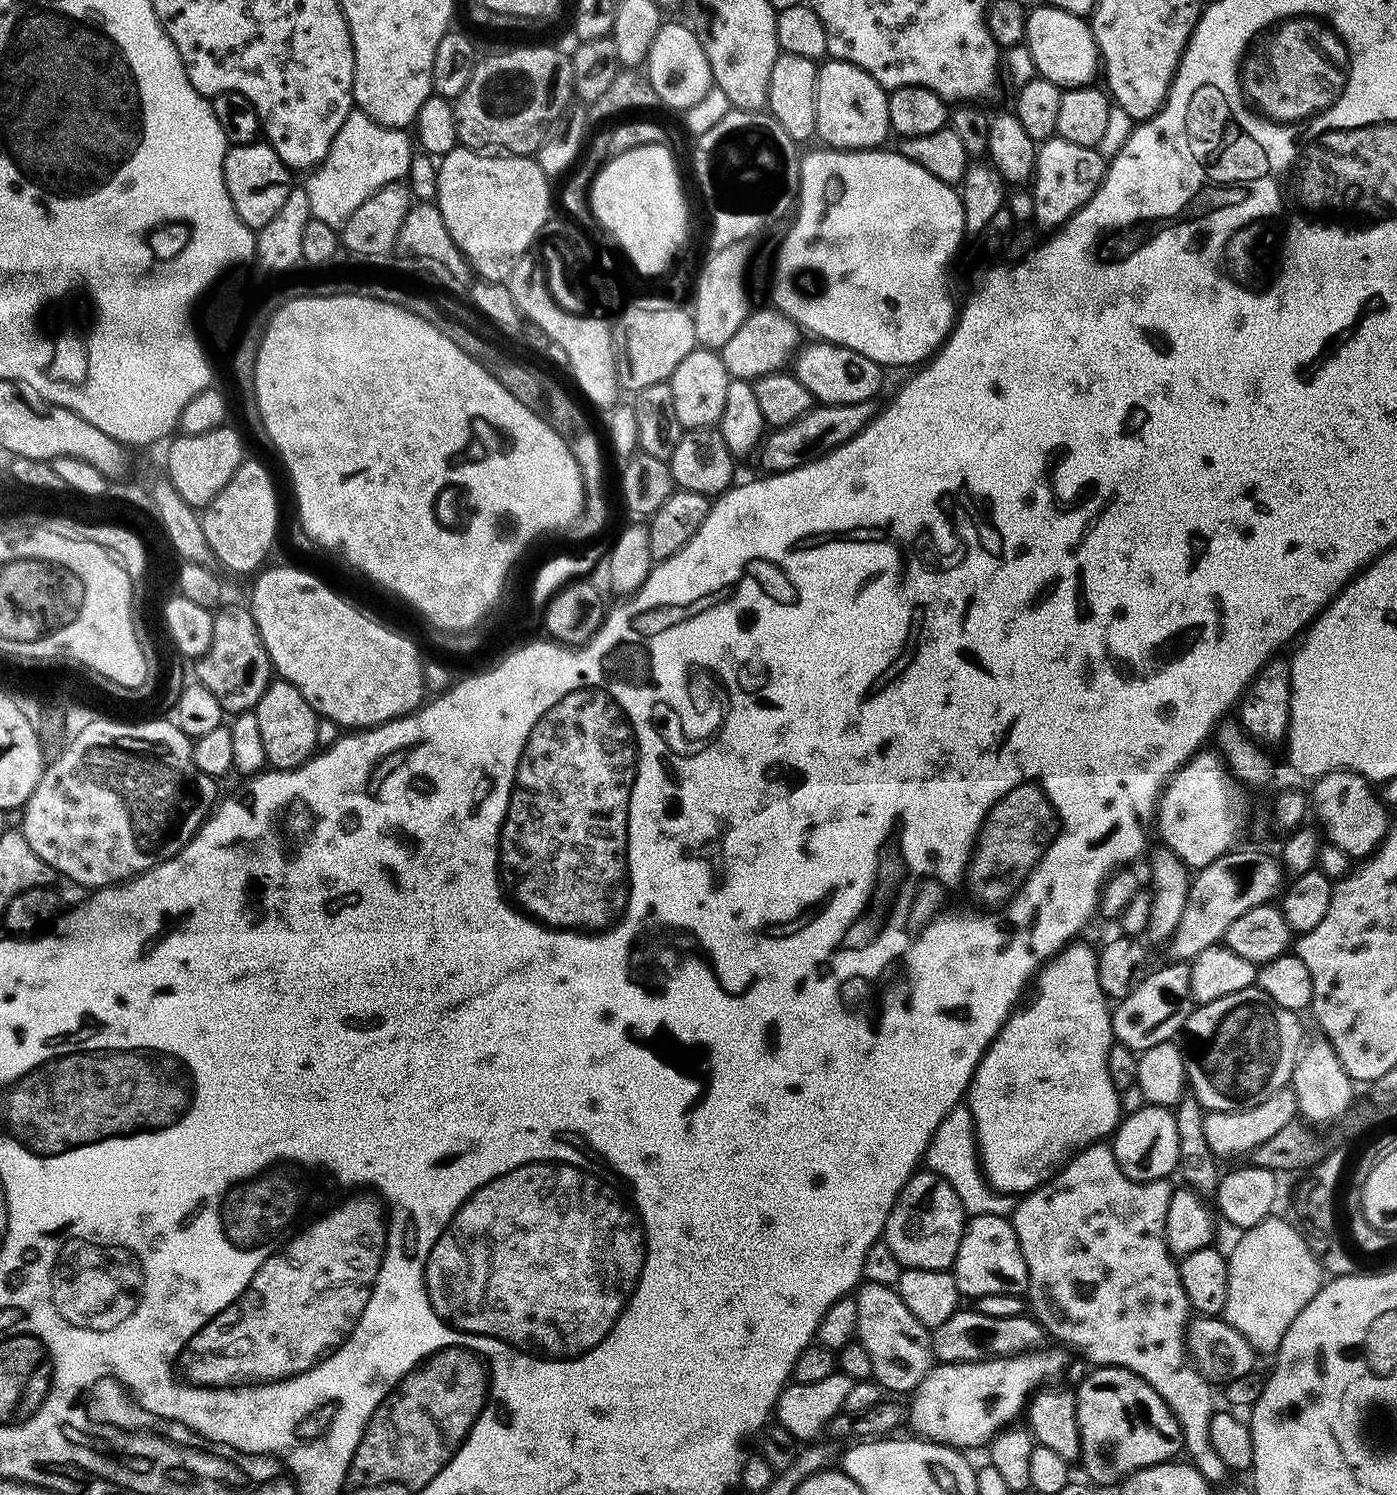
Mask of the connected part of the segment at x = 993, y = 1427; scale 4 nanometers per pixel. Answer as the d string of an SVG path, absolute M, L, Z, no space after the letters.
M1049 1346L1041 1347L1039 1350L1033 1350L1031 1352L1018 1352L1015 1356L999 1356L993 1360L979 1360L978 1362L962 1362L961 1364L942 1364L937 1363L928 1371L926 1378L919 1386L911 1393L910 1399L912 1399L912 1412L910 1408L910 1424L912 1420L912 1428L917 1437L925 1440L931 1440L934 1444L946 1444L949 1448L957 1450L965 1450L964 1448L980 1448L988 1446L992 1443L993 1437L999 1435L1000 1432L1007 1429L1009 1426L1015 1425L1016 1420L1021 1419L1022 1413L1027 1409L1028 1401L1030 1397L1043 1385L1045 1382L1052 1382L1055 1376L1060 1376L1064 1372L1064 1367L1068 1364L1068 1356L1063 1352L1065 1349L1060 1346L1052 1346L1056 1348L1048 1348Z

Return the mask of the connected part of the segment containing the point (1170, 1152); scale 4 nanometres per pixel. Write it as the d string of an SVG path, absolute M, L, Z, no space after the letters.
M1145 1103L1142 1110L1127 1113L1121 1119L1111 1137L1110 1147L1116 1156L1122 1174L1126 1174L1126 1178L1145 1184L1151 1180L1168 1180L1171 1172L1177 1171L1180 1160L1175 1116L1173 1109Z

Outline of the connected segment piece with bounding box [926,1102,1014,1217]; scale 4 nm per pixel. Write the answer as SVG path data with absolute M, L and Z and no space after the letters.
M967 1103L957 1104L954 1110L946 1114L946 1118L942 1118L938 1130L932 1135L932 1140L928 1144L926 1164L931 1171L946 1178L950 1186L954 1186L954 1194L958 1194L969 1217L1008 1216L1011 1213L1014 1207L1013 1197L990 1187L983 1168L978 1166L976 1123L972 1120L972 1112L968 1109Z

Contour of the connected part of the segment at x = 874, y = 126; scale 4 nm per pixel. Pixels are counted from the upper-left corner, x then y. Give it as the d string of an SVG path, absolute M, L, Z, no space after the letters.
M825 59L816 73L816 136L827 147L858 152L876 150L887 136L888 92L866 70L845 60Z

